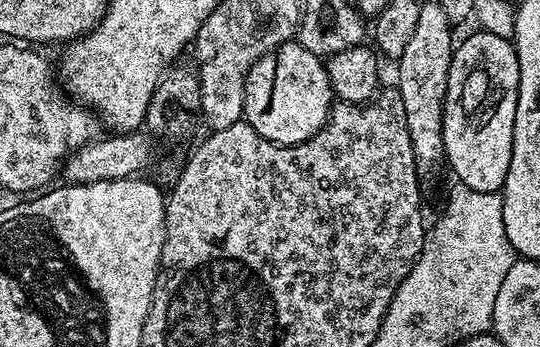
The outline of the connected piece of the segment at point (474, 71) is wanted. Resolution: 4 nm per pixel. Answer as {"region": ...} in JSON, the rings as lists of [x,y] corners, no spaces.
{"region":[[[481,30],[474,31],[463,43],[462,41],[455,47],[453,60],[449,66],[448,90],[446,99],[443,100],[443,117],[442,117],[442,137],[445,142],[445,159],[449,162],[453,172],[457,177],[455,179],[464,185],[472,187],[472,190],[479,190],[481,193],[499,193],[507,178],[507,172],[511,166],[512,156],[512,138],[514,137],[516,102],[518,101],[519,92],[519,60],[515,54],[514,45],[510,40],[500,38],[499,35]]]}

